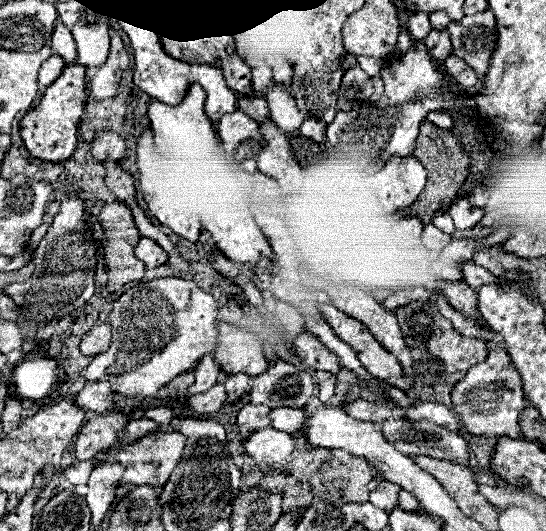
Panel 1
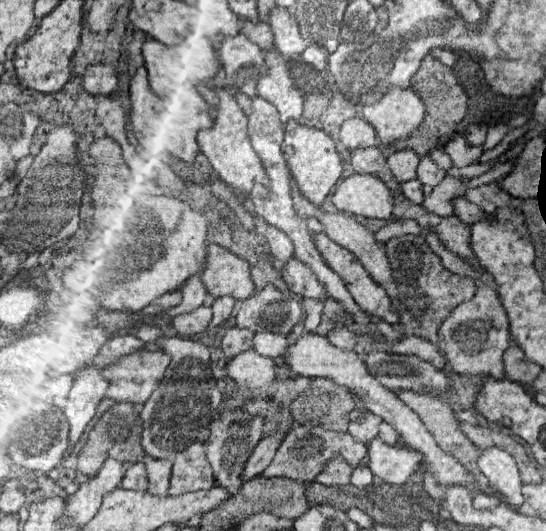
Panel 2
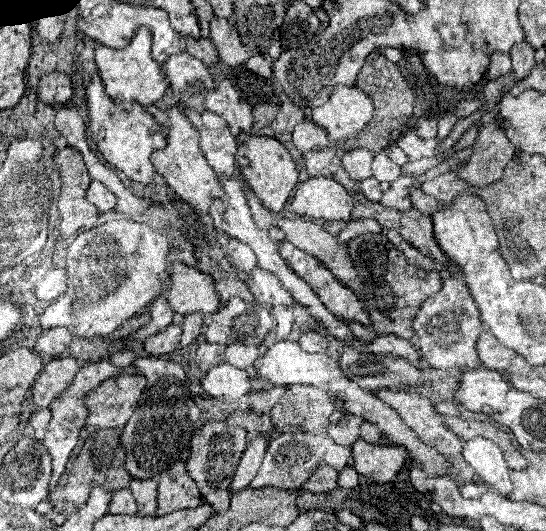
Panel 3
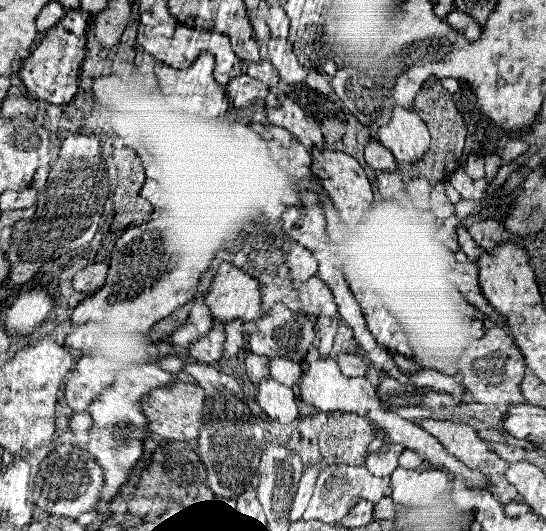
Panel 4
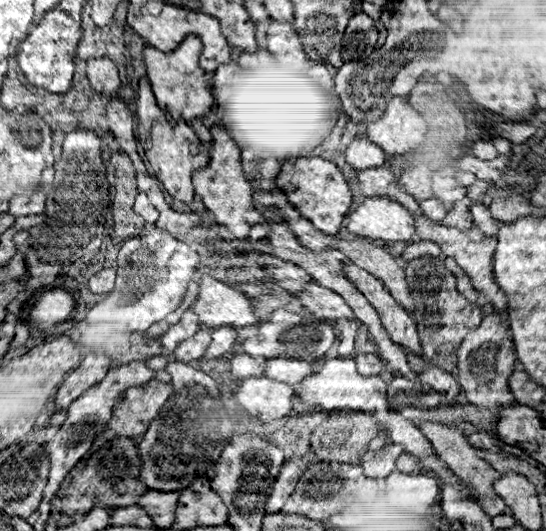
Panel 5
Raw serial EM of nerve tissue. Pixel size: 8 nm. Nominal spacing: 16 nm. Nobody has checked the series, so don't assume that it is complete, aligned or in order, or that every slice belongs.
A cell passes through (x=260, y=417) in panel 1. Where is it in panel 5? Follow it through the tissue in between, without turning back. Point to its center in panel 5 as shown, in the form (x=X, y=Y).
(x=246, y=365)

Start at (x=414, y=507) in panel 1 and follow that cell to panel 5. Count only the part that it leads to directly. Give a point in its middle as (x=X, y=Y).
(x=407, y=463)

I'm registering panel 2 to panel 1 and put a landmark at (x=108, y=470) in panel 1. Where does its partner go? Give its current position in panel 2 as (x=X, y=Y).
(x=89, y=384)

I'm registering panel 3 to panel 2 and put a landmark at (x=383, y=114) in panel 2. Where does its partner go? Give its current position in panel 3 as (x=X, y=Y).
(x=333, y=116)

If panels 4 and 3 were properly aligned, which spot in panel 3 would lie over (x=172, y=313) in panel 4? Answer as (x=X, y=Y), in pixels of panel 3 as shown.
(x=135, y=312)

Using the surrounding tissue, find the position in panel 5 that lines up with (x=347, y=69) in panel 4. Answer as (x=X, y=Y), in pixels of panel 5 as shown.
(x=353, y=63)

